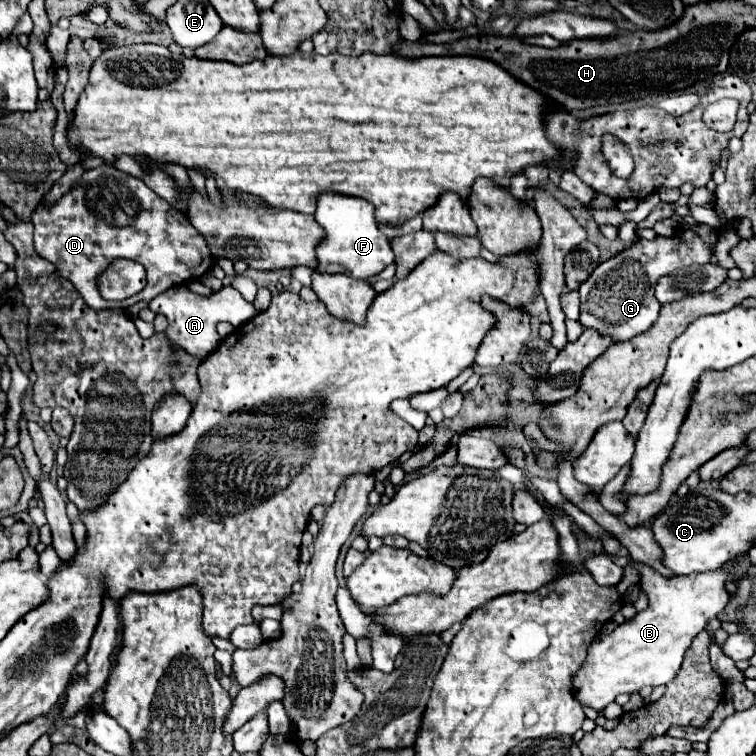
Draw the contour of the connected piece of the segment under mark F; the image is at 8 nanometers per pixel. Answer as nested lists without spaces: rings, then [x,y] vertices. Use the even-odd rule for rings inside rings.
[[[325,191],[317,197],[315,221],[327,231],[327,237],[317,247],[321,269],[335,267],[353,279],[369,279],[395,261],[389,239],[379,231],[373,211],[373,205],[359,197],[333,191]]]

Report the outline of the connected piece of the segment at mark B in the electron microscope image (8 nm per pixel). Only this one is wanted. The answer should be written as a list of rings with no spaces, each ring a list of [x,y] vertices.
[[[635,563],[641,571],[641,587],[649,595],[649,607],[621,623],[613,633],[599,635],[587,649],[587,659],[573,675],[573,697],[581,707],[605,709],[621,693],[639,693],[643,687],[667,685],[679,671],[685,651],[707,621],[717,617],[729,601],[725,581],[729,571],[707,571],[665,579],[653,569]]]

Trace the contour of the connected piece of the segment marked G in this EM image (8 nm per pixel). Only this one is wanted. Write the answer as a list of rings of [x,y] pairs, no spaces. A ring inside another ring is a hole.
[[[695,225],[685,233],[677,231],[673,237],[657,237],[653,241],[641,239],[613,259],[601,263],[579,287],[581,293],[581,323],[585,327],[595,327],[597,331],[607,331],[615,335],[615,341],[627,341],[643,331],[647,331],[661,309],[655,299],[655,285],[663,275],[669,275],[681,267],[693,263],[703,265],[713,257],[715,241],[719,231],[709,225]]]

